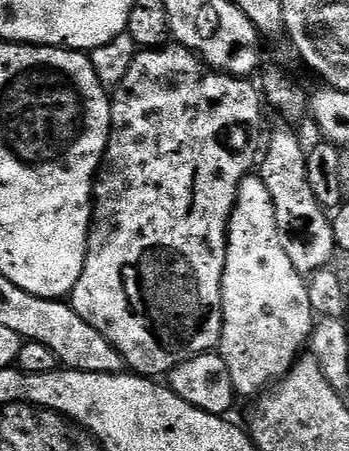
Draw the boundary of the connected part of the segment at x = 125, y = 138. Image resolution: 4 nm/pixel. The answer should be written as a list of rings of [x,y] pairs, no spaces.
[[[164,46],[161,48],[153,48],[150,50],[136,51],[133,62],[129,66],[129,74],[125,74],[123,81],[114,89],[113,99],[111,102],[111,133],[107,139],[107,148],[103,151],[103,162],[99,165],[99,170],[93,185],[93,207],[91,210],[91,233],[87,235],[87,257],[85,258],[85,266],[81,278],[77,282],[77,286],[73,286],[69,297],[71,308],[85,322],[89,322],[89,326],[93,326],[93,330],[97,330],[109,343],[123,355],[124,365],[132,373],[138,374],[144,378],[163,378],[168,372],[173,370],[173,366],[177,366],[181,362],[185,362],[189,358],[193,358],[202,352],[210,352],[218,349],[219,339],[223,337],[223,308],[221,306],[221,286],[223,285],[223,271],[225,270],[225,258],[227,257],[227,227],[229,226],[229,218],[231,211],[235,205],[237,198],[237,190],[241,186],[241,182],[252,171],[253,165],[257,160],[257,152],[255,156],[255,148],[251,143],[255,140],[255,131],[259,128],[259,115],[265,109],[264,101],[261,99],[261,92],[251,85],[250,79],[241,76],[226,76],[224,72],[217,72],[214,68],[208,68],[194,52],[182,46]]]

